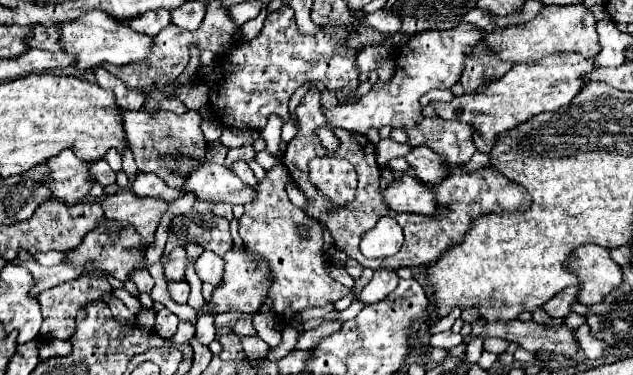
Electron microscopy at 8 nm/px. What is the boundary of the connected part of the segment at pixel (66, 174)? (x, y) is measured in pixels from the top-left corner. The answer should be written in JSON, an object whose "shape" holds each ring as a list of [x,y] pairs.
{"shape":[[[63,149],[57,157],[47,161],[49,165],[49,189],[55,199],[75,205],[87,197],[93,181],[89,179],[89,163],[77,159],[71,149]]]}

